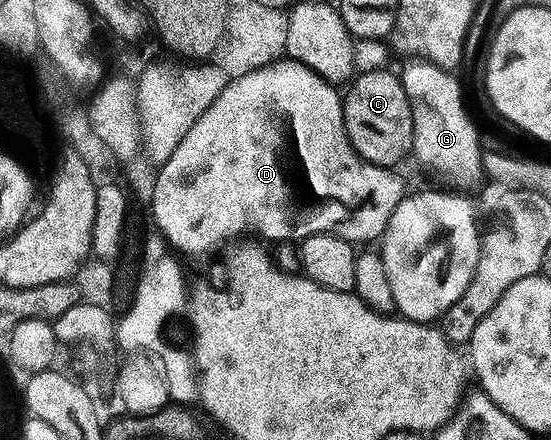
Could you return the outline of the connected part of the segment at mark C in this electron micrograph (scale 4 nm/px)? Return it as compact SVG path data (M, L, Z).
M382 66L353 73L341 85L338 109L352 150L356 150L356 154L372 166L398 170L410 159L410 97L404 84L402 88L401 82L392 73Z

